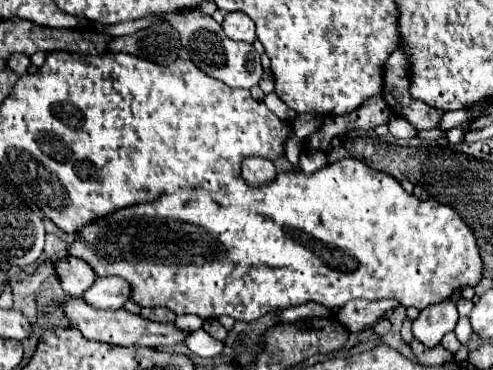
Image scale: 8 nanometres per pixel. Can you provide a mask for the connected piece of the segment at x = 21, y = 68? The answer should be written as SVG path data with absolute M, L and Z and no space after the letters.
M14 53L14 55L10 57L10 61L8 61L8 67L10 67L14 73L24 75L24 73L28 71L28 67L30 67L30 57L28 57L28 55L22 55L22 53Z

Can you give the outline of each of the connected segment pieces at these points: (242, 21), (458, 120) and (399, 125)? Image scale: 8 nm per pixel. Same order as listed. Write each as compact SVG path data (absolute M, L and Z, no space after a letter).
M228 13L224 17L224 33L232 39L232 41L244 41L244 43L254 43L256 39L256 27L254 21L244 15L244 13Z
M456 110L456 111L448 111L446 112L440 122L439 129L443 131L448 131L451 128L461 126L463 123L471 119L471 115L469 115L465 110Z
M392 117L388 121L388 129L396 139L412 139L412 137L416 137L416 129L404 117Z

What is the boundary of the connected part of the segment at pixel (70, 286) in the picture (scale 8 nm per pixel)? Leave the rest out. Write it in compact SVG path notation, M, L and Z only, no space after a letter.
M72 255L58 259L54 263L54 271L60 279L62 289L74 297L80 297L96 281L96 273L92 273L92 267L86 261Z

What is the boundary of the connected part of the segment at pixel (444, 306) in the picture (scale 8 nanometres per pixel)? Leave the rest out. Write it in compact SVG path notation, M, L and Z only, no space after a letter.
M442 301L436 305L428 305L420 311L418 319L414 321L414 337L422 341L426 347L434 347L440 339L454 331L458 321L458 311L454 301Z

